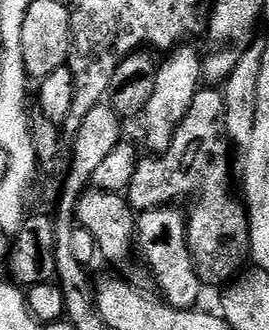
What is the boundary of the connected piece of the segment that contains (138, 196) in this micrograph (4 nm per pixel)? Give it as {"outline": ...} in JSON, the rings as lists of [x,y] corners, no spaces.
{"outline":[[[201,89],[192,102],[190,113],[178,125],[174,141],[165,151],[141,158],[126,192],[133,208],[151,209],[175,204],[176,199],[192,195],[192,215],[188,219],[188,248],[201,284],[205,288],[232,283],[249,262],[252,242],[248,208],[232,188],[232,159],[226,133],[226,105],[220,89]]]}

